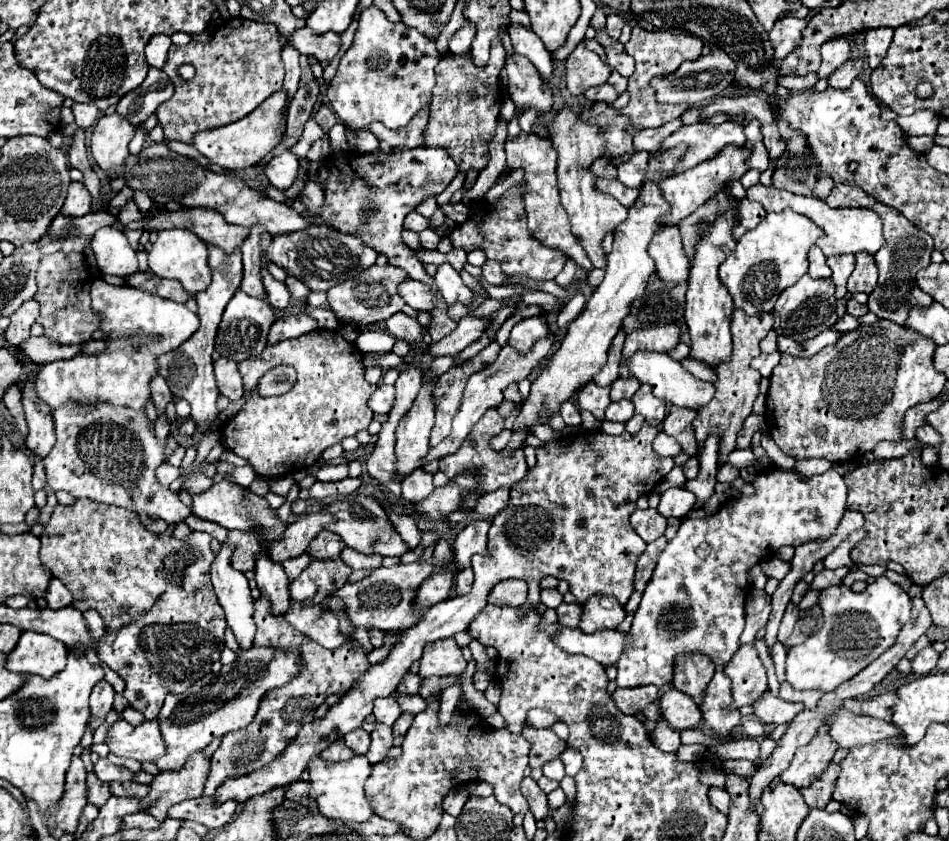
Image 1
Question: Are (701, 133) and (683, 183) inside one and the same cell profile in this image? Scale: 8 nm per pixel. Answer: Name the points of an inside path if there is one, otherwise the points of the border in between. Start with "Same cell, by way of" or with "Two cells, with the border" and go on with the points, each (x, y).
Two cells, with the border (675, 173), (684, 173), (695, 167), (695, 165), (699, 165), (699, 163), (709, 162), (709, 159), (716, 158), (725, 147), (745, 146)

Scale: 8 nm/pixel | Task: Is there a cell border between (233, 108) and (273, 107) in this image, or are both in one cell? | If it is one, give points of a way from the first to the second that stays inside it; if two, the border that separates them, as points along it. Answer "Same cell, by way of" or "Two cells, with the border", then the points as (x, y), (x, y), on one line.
Two cells, with the border (252, 112), (255, 110), (256, 106), (261, 106), (272, 94), (276, 94), (277, 91), (280, 91), (283, 88)

